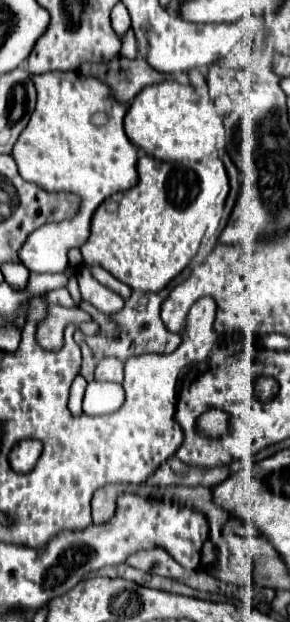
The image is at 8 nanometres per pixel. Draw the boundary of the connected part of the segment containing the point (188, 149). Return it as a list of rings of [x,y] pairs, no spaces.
[[[164,80],[146,86],[130,104],[124,116],[124,130],[132,144],[158,160],[200,160],[216,150],[214,130],[216,110],[210,100],[202,100],[190,84]]]

